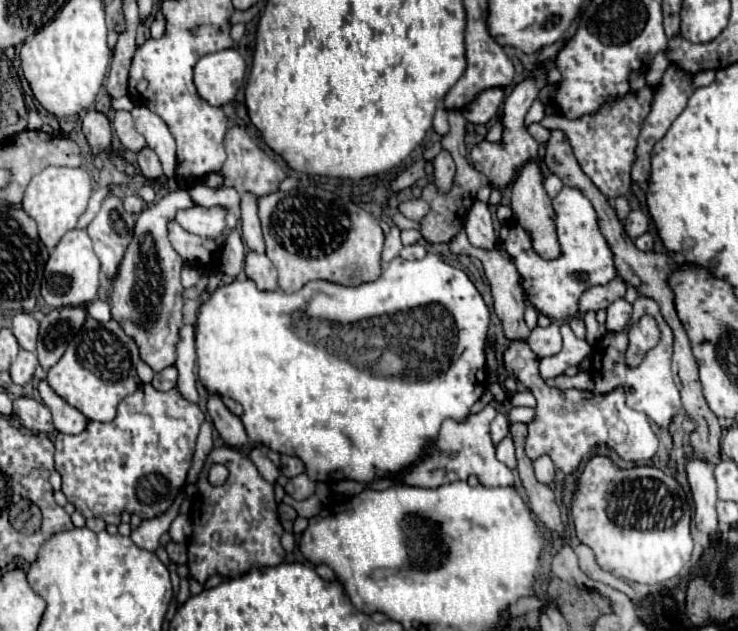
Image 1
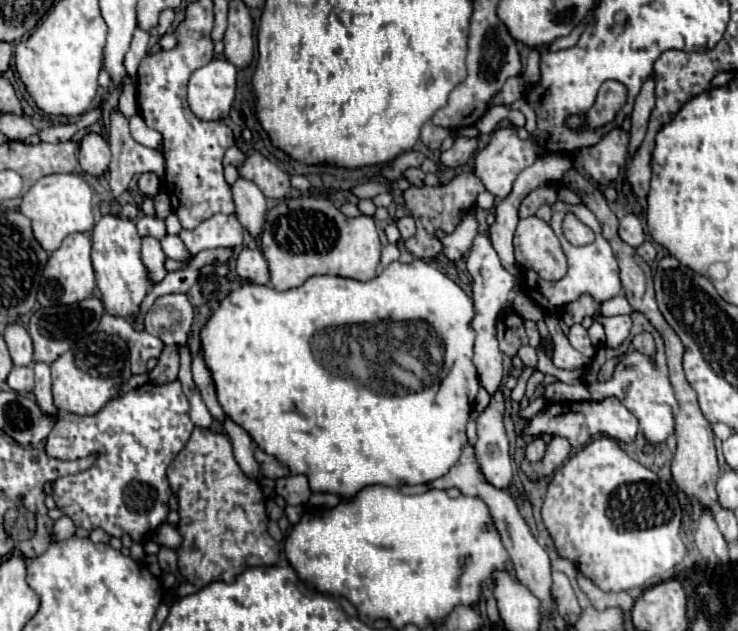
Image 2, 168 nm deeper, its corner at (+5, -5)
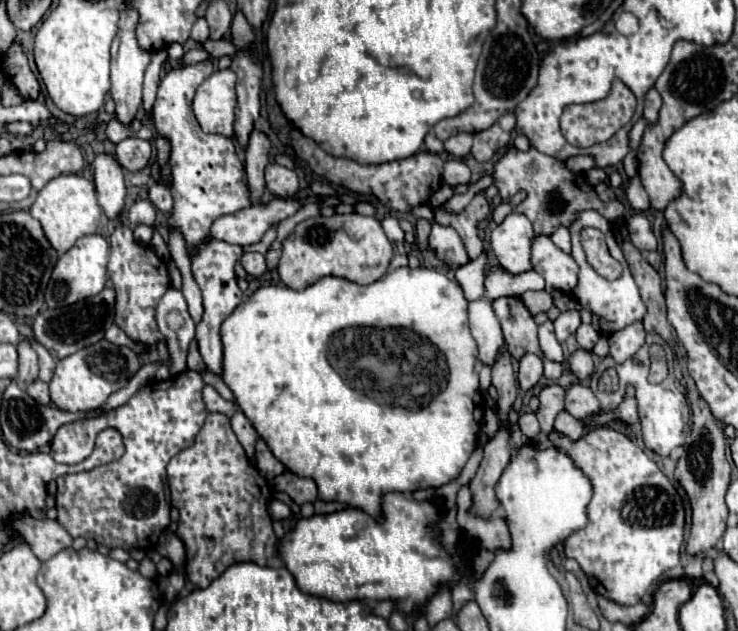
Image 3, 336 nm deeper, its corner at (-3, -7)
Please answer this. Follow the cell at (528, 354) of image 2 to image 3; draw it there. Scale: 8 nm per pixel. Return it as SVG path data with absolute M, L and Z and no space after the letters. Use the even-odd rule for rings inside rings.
M524 355L520 359L520 371L518 371L518 383L522 391L530 391L538 379L542 377L542 359L538 355Z

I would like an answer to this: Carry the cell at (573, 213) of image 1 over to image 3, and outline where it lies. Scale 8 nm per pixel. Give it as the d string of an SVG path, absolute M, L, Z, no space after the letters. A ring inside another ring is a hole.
M582 211L582 215L578 215L578 219L574 219L574 223L570 225L570 237L572 237L572 257L574 257L574 261L576 261L578 267L580 267L578 285L574 287L572 295L578 299L578 303L580 303L584 309L588 309L590 313L594 313L594 315L600 317L600 323L604 325L604 335L612 335L614 331L618 331L618 329L622 329L622 327L634 323L634 321L642 321L642 317L644 317L644 313L646 313L646 307L644 307L644 303L642 303L642 299L640 299L640 293L638 293L638 287L636 287L636 283L634 283L634 279L632 279L632 273L630 273L630 269L628 269L628 263L626 263L626 259L624 259L624 255L622 255L618 243L614 241L610 223L608 223L602 215L598 215L598 211ZM582 227L596 227L596 229L600 229L600 231L608 237L608 251L610 251L610 255L612 255L616 261L620 261L622 267L624 267L624 269L622 269L622 275L620 275L618 279L614 279L614 281L604 279L604 277L598 275L598 273L594 271L594 267L586 261L586 253L584 253L584 249L582 249L582 245L580 245L580 229L582 229Z

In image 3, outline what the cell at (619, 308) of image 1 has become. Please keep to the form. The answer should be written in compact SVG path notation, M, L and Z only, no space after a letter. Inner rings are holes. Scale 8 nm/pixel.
M630 323L622 331L616 331L614 335L608 337L610 341L610 355L616 363L624 363L630 359L642 345L644 345L644 327L642 323Z

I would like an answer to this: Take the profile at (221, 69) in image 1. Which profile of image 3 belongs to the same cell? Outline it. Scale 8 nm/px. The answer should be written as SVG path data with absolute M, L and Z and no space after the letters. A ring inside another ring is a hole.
M232 69L214 71L194 95L194 115L204 133L234 137L236 75Z

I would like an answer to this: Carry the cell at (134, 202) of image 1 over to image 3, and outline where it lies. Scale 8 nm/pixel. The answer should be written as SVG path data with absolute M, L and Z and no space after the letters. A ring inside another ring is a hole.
M136 201L130 209L128 209L128 219L132 225L144 223L144 225L152 225L156 217L154 205L150 201Z

